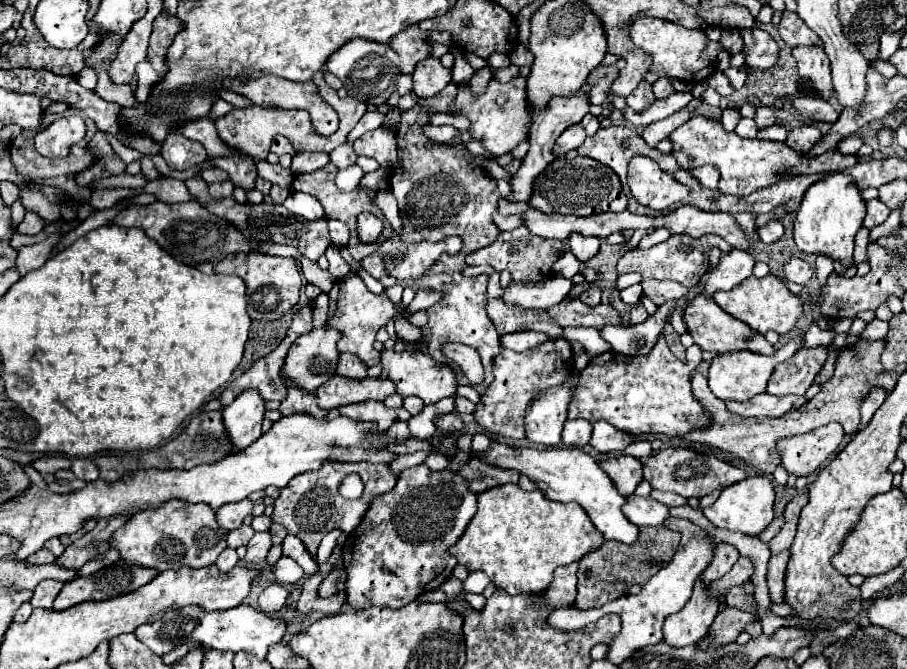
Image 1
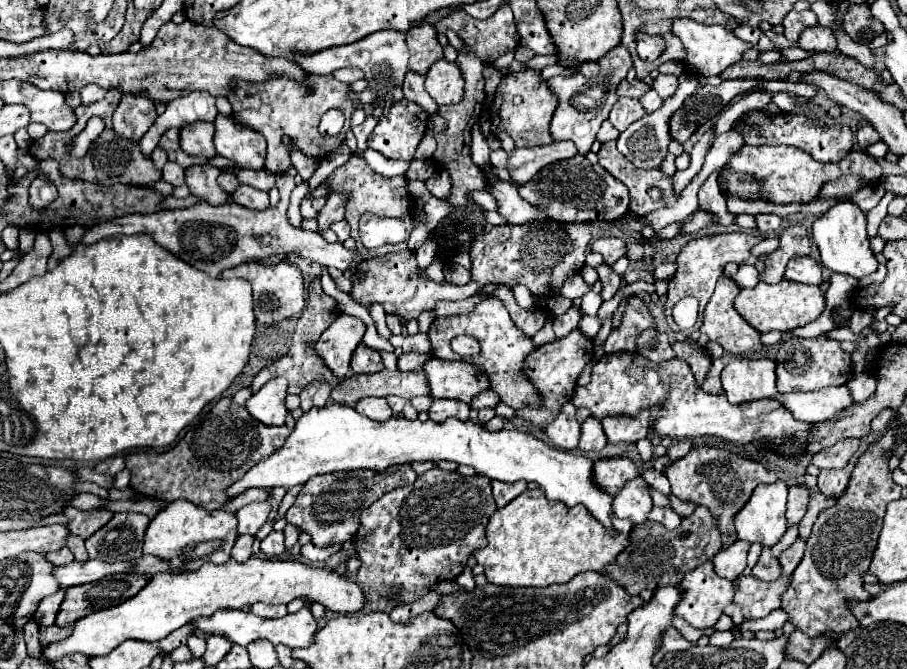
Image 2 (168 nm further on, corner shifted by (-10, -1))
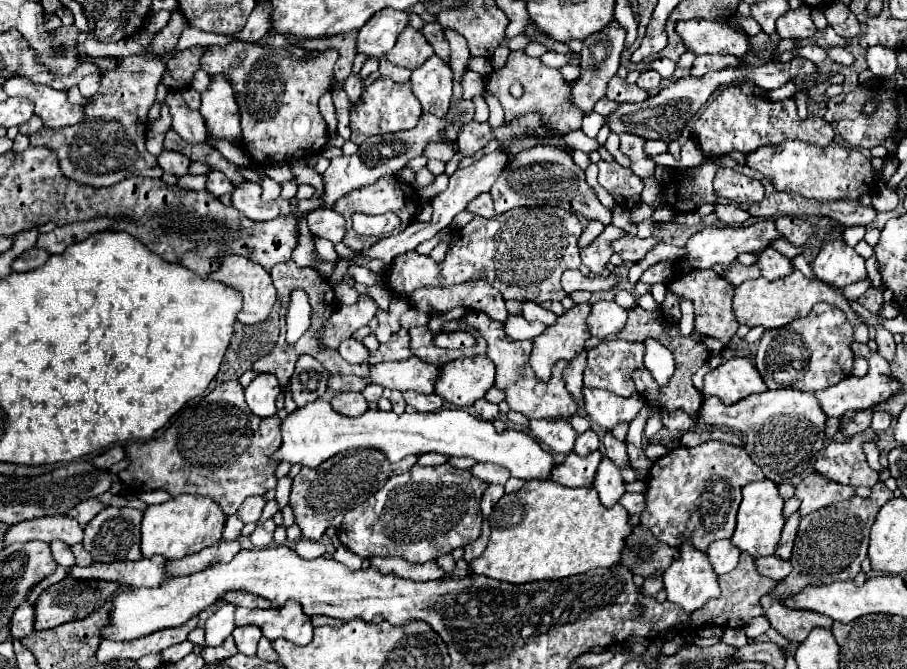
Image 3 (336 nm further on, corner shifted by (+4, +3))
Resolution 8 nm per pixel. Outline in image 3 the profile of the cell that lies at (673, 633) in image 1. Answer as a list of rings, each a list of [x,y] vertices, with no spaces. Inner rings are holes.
[[[691,543],[681,545],[681,559],[663,573],[663,585],[667,601],[677,603],[685,613],[701,609],[709,599],[721,593],[717,573],[707,555],[697,551]]]

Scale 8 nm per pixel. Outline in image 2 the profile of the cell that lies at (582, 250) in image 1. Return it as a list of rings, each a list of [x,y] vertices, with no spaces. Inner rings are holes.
[[[605,237],[605,239],[597,239],[591,243],[591,251],[597,251],[603,255],[603,259],[607,263],[615,263],[617,259],[625,257],[627,253],[627,245],[623,243],[623,239],[617,237]]]

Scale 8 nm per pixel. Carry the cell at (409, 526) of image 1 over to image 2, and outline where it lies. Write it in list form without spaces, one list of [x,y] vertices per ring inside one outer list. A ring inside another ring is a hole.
[[[431,469],[419,475],[413,485],[405,485],[391,493],[385,493],[373,505],[361,511],[359,529],[351,539],[355,543],[357,557],[361,559],[357,583],[365,589],[375,589],[381,597],[387,597],[389,587],[399,585],[401,597],[395,601],[419,601],[423,595],[427,595],[427,587],[431,583],[455,579],[465,569],[469,555],[487,545],[485,527],[495,511],[497,505],[491,495],[491,479],[483,479],[481,475],[463,477],[457,471],[451,473],[441,469]]]

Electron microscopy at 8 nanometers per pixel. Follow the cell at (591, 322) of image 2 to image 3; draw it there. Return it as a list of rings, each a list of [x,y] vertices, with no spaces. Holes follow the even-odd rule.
[[[615,301],[593,303],[589,319],[587,319],[589,331],[599,339],[617,335],[623,329],[625,321],[627,321],[627,311],[619,307]]]

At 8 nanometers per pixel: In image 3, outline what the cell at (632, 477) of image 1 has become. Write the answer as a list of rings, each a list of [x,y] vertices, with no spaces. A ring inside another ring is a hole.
[[[593,451],[587,457],[581,457],[577,453],[569,453],[569,457],[555,467],[551,473],[553,481],[559,481],[565,487],[593,487],[593,479],[597,475],[597,467],[603,459],[601,451]]]

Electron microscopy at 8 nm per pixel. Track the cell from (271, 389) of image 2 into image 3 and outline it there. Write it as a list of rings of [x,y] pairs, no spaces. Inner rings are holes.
[[[263,373],[257,375],[247,387],[245,387],[245,401],[249,409],[257,417],[273,417],[275,415],[275,399],[281,391],[281,385],[275,375]]]

